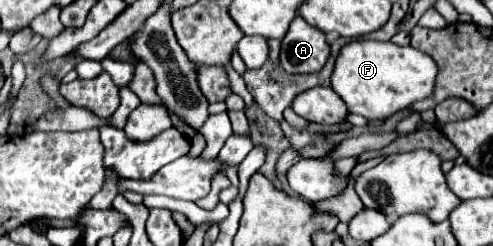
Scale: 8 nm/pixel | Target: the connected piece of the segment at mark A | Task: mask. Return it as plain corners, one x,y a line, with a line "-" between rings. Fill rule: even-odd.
296,16
282,38
280,48
280,66
290,74
308,74
318,72
330,56
330,46
326,36
308,26
304,18

